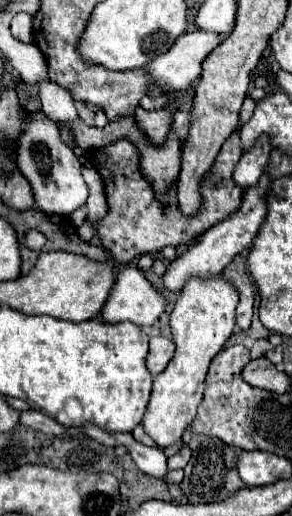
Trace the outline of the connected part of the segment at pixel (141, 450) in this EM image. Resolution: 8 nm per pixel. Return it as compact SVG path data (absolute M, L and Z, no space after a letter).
M85 425L83 429L89 437L97 439L103 445L117 447L121 443L123 447L127 447L127 451L131 453L133 461L137 463L137 467L141 471L145 471L153 477L165 479L165 475L167 475L167 457L165 457L163 451L159 451L155 447L147 447L143 443L137 443L131 433L107 433L103 429L95 429L95 425Z

